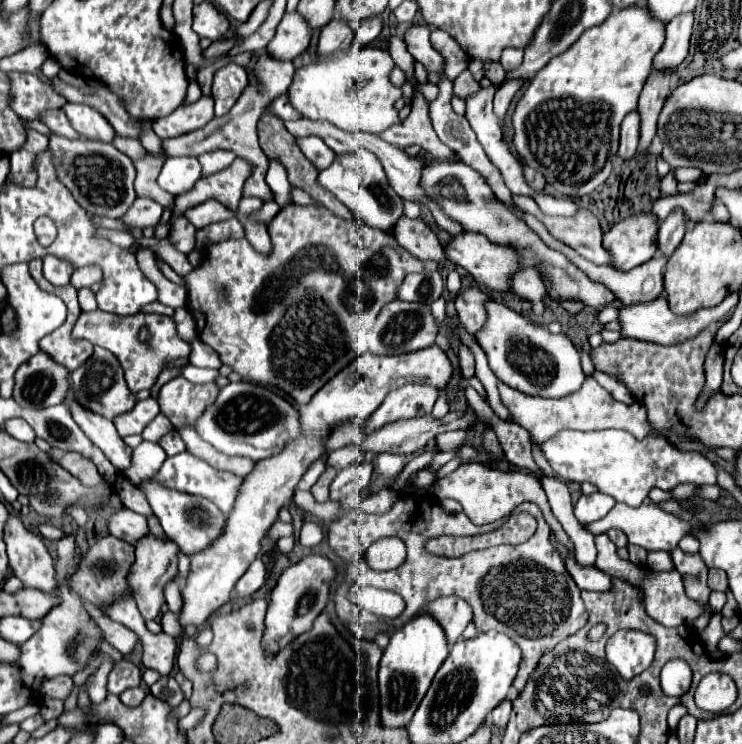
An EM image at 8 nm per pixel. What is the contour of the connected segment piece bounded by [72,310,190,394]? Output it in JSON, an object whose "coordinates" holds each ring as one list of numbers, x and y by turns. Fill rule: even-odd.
{"coordinates":[[104,310,82,312,74,324,72,338,90,340,92,344,110,350,122,364,126,384,134,394,140,390,150,390,154,386,158,374,166,368,166,364,170,364,176,358,188,358,188,354,190,354,190,344,178,338,176,322,170,316,160,316,160,314,140,312,136,316,116,316,116,314,108,314],[142,328,148,330,146,342,142,342,138,338]]}

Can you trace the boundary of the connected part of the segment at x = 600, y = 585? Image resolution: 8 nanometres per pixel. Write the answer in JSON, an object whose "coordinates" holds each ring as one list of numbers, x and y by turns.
{"coordinates":[[568,556,564,562,570,576,578,584,578,588,582,590,610,590,612,588,612,576,604,574,596,566,582,566,578,564,574,556]]}

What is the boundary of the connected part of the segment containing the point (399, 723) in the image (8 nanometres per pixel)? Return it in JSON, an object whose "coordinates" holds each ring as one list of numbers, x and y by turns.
{"coordinates":[[418,616,398,630,388,648,382,654,378,670,378,688,380,688,380,724,386,728,402,728,412,720,420,700,424,698,430,682,442,662,446,660,450,646,446,642,444,630,430,616]]}

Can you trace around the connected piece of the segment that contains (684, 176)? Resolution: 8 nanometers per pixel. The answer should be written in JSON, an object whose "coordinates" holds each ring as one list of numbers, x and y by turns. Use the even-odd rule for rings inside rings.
{"coordinates":[[678,168,678,170,672,170,678,178,678,182,698,182,704,174,702,170,696,170,696,168]]}

